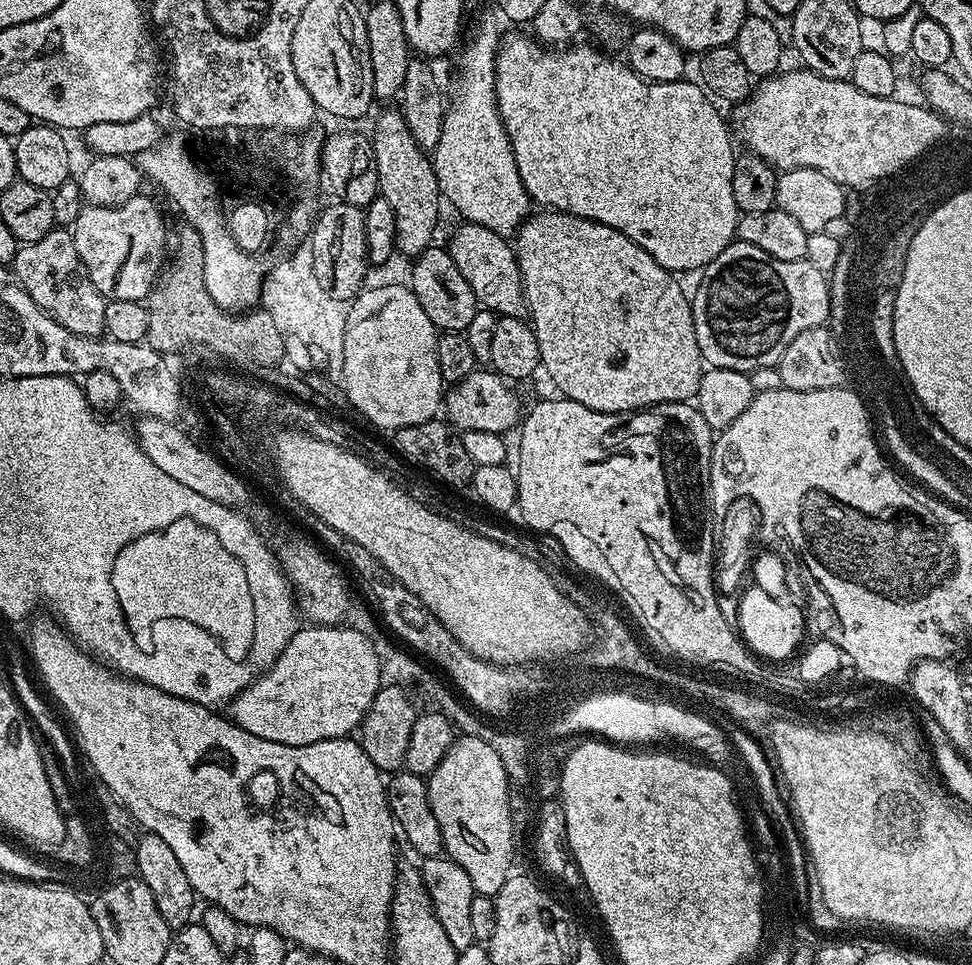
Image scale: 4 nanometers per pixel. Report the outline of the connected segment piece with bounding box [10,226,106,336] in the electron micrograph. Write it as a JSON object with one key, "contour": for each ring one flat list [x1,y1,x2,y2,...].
{"contour":[[57,226,52,229,50,234,46,234,46,238,38,238,38,242,20,244,10,267,15,272,18,283,26,290,26,294,30,294,30,298,34,298,34,302,47,316,53,316,59,324,66,326,66,330,79,336,100,336,104,332,105,298,98,290,98,286,94,286,94,282,90,282,90,274,86,270,82,258,78,258,78,246,67,227]]}

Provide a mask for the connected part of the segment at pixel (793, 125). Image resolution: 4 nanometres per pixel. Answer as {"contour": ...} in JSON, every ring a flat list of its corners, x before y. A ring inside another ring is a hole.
{"contour":[[784,70,779,74,773,74,761,79,753,87,748,99,739,105,740,136,744,139,745,144,743,147,777,169,794,170,795,168,813,168,814,170,822,170,822,174,827,174,829,178,834,178,834,182,844,185,845,189,855,190,864,187,866,184,874,184,878,180,887,179,889,176,902,172,913,162,921,159,933,145,945,139,945,137,943,138,944,127,946,127,944,117,939,116,938,113,932,111,931,108,925,106,923,103,907,104,906,101,900,100,901,98,874,98,870,94,862,94,862,90,855,88,848,80,831,80,825,76,819,76,817,72,799,71,787,72,787,70]]}

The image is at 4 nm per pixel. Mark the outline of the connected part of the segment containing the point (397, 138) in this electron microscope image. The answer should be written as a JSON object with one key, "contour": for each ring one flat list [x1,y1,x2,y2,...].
{"contour":[[398,126,374,136,372,154,379,195,384,196,386,202,390,202,390,210,394,210,396,251,401,257,421,256,427,248,433,247,432,235,436,232,442,205,438,178,429,153,416,144,404,126]]}

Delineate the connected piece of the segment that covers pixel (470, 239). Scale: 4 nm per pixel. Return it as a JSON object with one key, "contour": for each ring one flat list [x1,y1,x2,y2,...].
{"contour":[[468,221,460,224,448,242,448,249,454,258,454,264,462,273,462,278,469,283,470,290,474,291,477,303,495,313,497,317,523,319,527,315,527,304,513,245,505,237,494,234,484,226]]}

